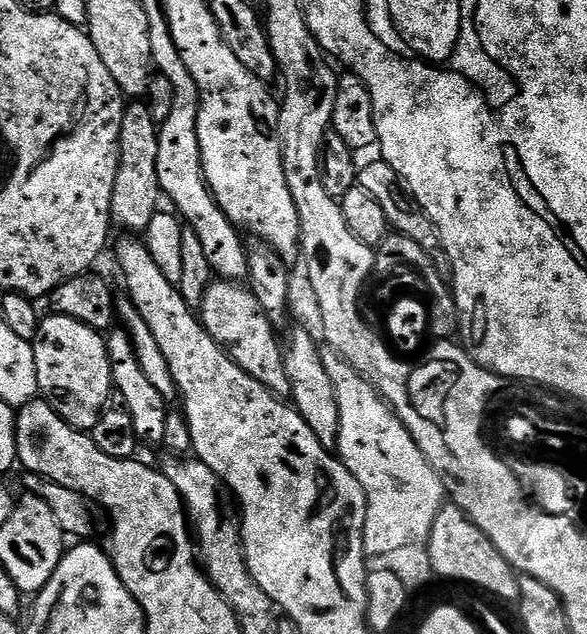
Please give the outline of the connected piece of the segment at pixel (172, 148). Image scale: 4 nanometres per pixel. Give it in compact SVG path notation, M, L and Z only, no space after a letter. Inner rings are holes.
M194 97L183 98L171 106L167 119L159 126L157 144L157 180L159 189L171 197L176 206L178 217L197 232L201 244L205 247L205 257L212 271L223 280L243 280L247 278L247 246L239 227L234 226L221 212L217 200L207 187L207 178L203 174L201 148L197 140L197 102Z

